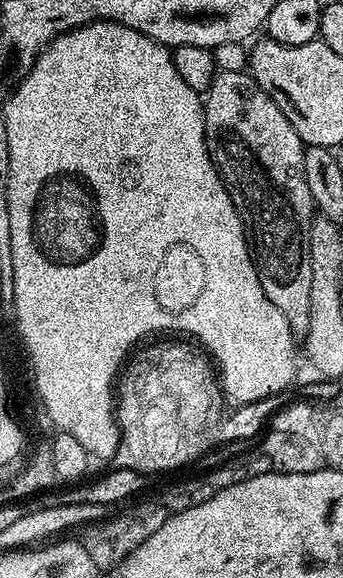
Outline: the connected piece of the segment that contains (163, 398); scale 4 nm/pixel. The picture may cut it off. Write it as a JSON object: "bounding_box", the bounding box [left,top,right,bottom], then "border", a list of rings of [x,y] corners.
{"bounding_box":[114,342,290,476],"border":[[[160,342],[157,346],[146,347],[136,359],[133,357],[127,363],[128,371],[126,366],[118,382],[118,397],[114,402],[116,425],[120,427],[120,443],[114,462],[119,469],[139,470],[141,474],[151,476],[163,470],[188,466],[198,461],[207,450],[214,449],[219,442],[244,442],[254,437],[263,426],[269,425],[273,415],[288,406],[290,398],[287,393],[272,394],[269,398],[247,403],[237,409],[240,411],[233,416],[231,422],[224,411],[226,395],[218,381],[217,371],[209,355],[203,349],[193,346],[187,346],[184,342]]]}

